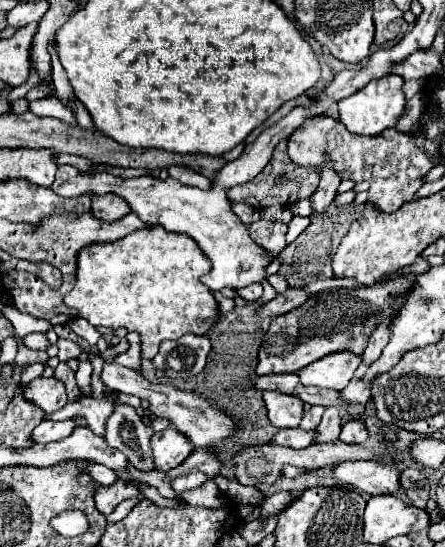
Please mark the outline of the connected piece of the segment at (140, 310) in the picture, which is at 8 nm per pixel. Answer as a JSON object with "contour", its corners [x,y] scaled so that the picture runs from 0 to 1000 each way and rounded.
{"contour":[[[360,413],[337,420],[310,420],[274,439],[247,446],[207,446],[184,453],[175,468],[171,523],[144,545],[153,563],[175,567],[175,578],[193,581],[207,596],[243,596],[252,603],[283,600],[315,611],[319,654],[337,658],[355,647],[355,633],[369,622],[400,622],[413,611],[458,614],[490,592],[490,552],[481,537],[449,516],[449,505],[472,497],[476,483],[445,446],[418,428],[382,428]]]}

